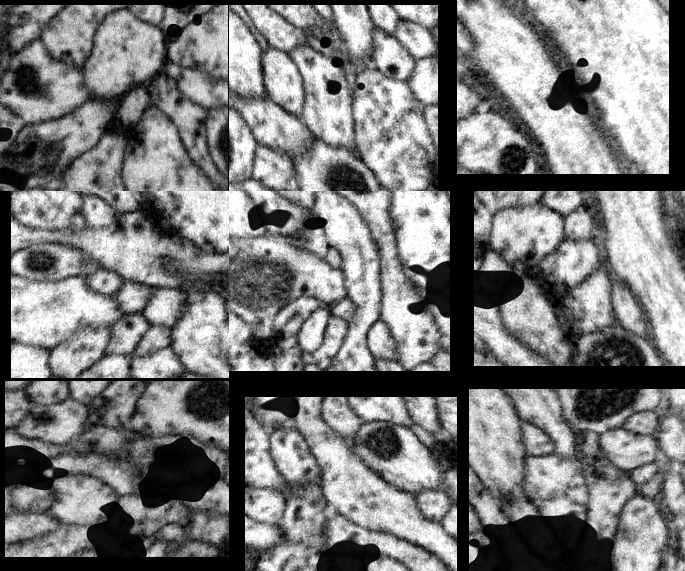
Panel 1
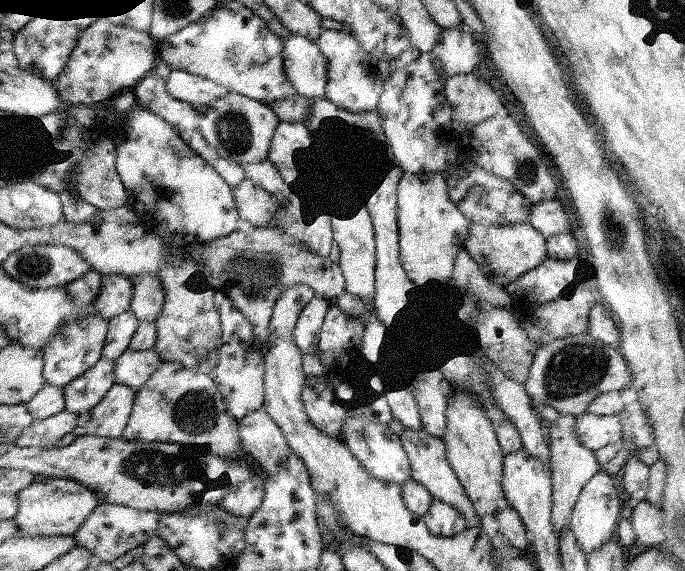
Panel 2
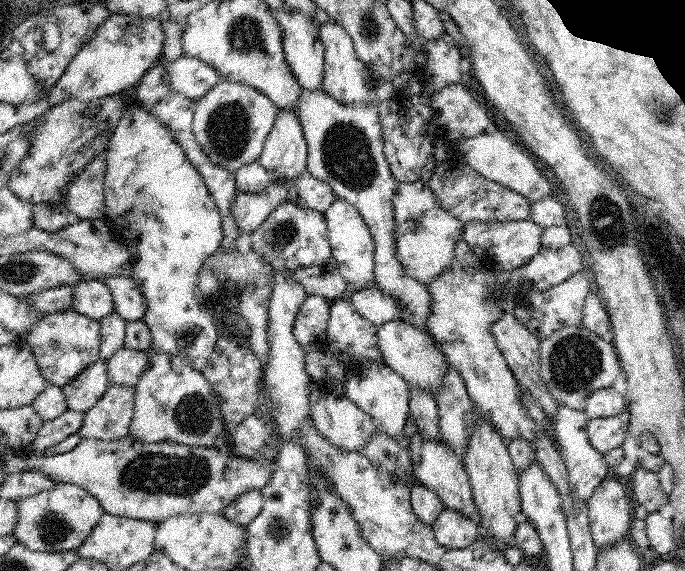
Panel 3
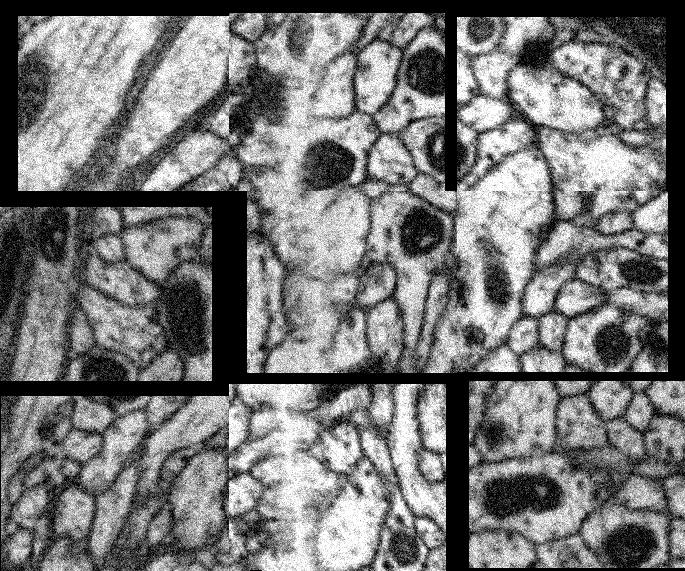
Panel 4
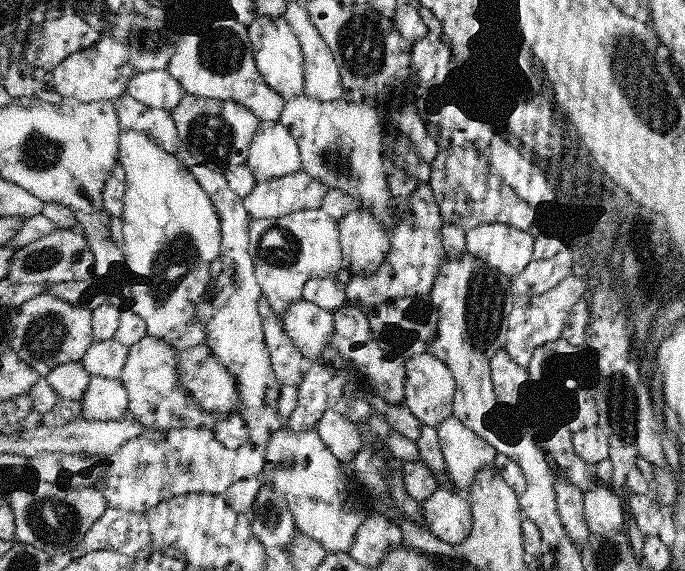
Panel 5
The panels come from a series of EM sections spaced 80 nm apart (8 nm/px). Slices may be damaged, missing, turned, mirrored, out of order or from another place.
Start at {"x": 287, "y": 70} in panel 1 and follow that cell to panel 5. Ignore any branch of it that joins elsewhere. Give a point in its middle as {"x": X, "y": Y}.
{"x": 278, "y": 55}

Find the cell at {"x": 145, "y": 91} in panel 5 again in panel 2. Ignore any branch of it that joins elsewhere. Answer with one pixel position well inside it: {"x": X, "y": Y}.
{"x": 193, "y": 89}

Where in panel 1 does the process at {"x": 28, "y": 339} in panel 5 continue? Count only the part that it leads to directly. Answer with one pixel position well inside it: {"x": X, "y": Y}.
{"x": 72, "y": 357}

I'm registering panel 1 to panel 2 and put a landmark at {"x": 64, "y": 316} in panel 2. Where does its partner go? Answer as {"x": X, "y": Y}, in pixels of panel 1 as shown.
{"x": 67, "y": 311}

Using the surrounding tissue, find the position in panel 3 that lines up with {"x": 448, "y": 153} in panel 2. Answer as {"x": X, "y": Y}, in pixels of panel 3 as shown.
{"x": 441, "y": 161}

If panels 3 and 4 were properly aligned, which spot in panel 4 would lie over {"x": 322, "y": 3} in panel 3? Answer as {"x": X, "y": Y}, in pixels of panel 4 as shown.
{"x": 347, "y": 39}

